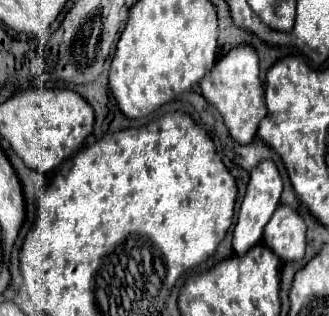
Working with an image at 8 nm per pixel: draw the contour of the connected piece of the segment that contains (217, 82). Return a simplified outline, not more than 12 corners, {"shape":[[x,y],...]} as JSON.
{"shape":[[257,52],[217,60],[199,86],[231,138],[249,144],[267,114]]}

